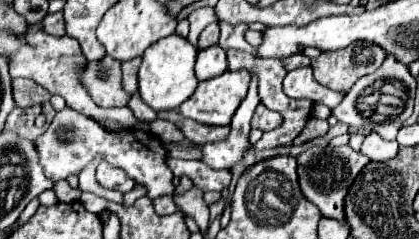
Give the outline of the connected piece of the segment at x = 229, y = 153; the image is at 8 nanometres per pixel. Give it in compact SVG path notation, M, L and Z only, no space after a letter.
M251 78L251 86L247 92L247 98L241 102L241 106L237 108L233 120L231 120L231 132L223 142L215 142L215 144L191 144L191 140L181 140L177 142L177 146L191 150L197 148L201 152L201 162L219 170L219 168L233 168L237 162L243 160L245 152L249 150L249 132L251 132L251 116L255 106L259 104L259 96L257 96L257 78Z

